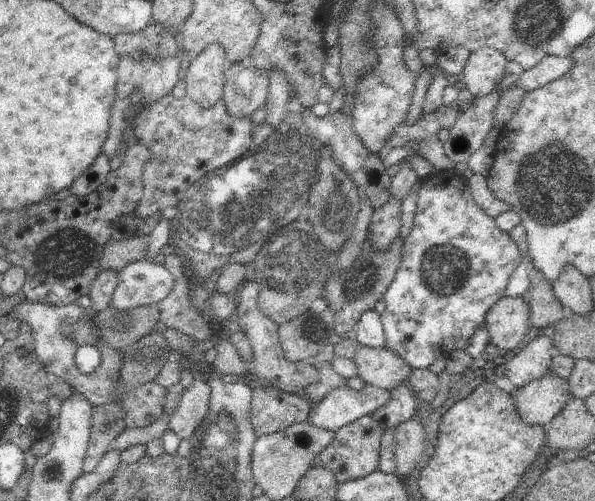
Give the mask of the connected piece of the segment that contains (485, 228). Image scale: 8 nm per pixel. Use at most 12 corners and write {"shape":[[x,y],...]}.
{"shape":[[459,169],[418,189],[383,297],[413,370],[466,348],[520,248]]}

